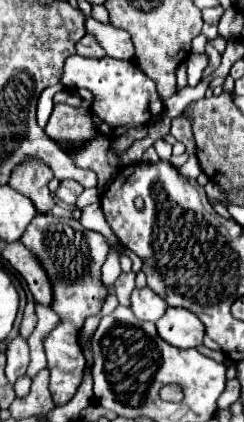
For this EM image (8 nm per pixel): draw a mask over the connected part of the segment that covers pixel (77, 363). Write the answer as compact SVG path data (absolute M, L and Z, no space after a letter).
M38 214L26 228L20 242L24 242L24 246L38 258L52 284L52 310L60 316L60 322L44 338L44 352L48 358L52 398L56 406L64 406L72 400L82 384L86 360L82 346L78 344L80 328L88 316L94 316L102 310L102 304L108 298L108 288L102 284L100 268L106 262L110 244L102 234L84 228L80 220L66 220L50 214Z

